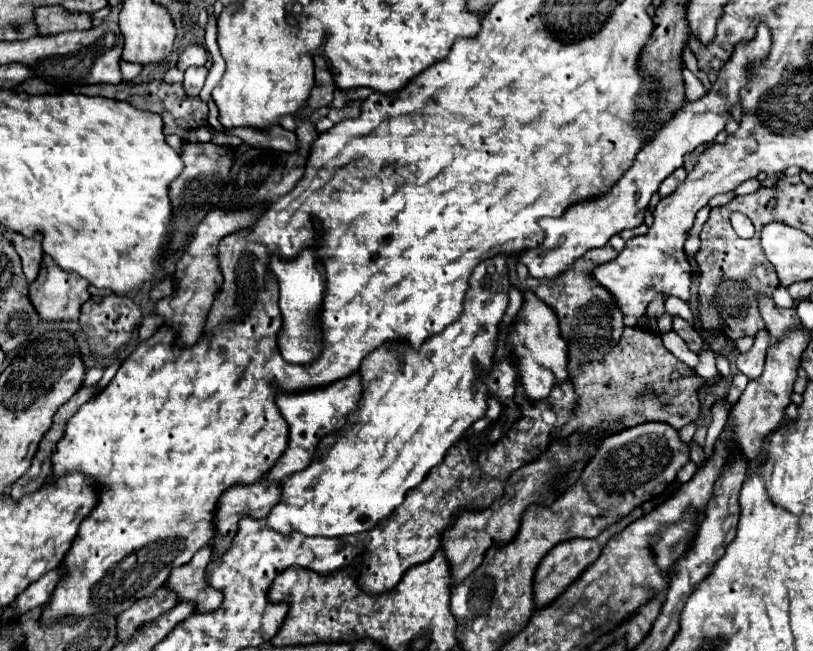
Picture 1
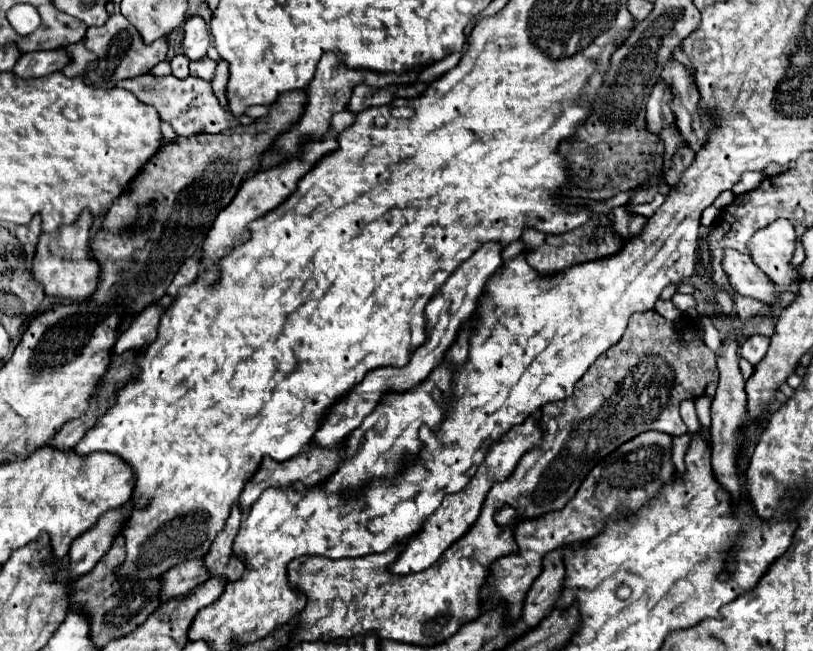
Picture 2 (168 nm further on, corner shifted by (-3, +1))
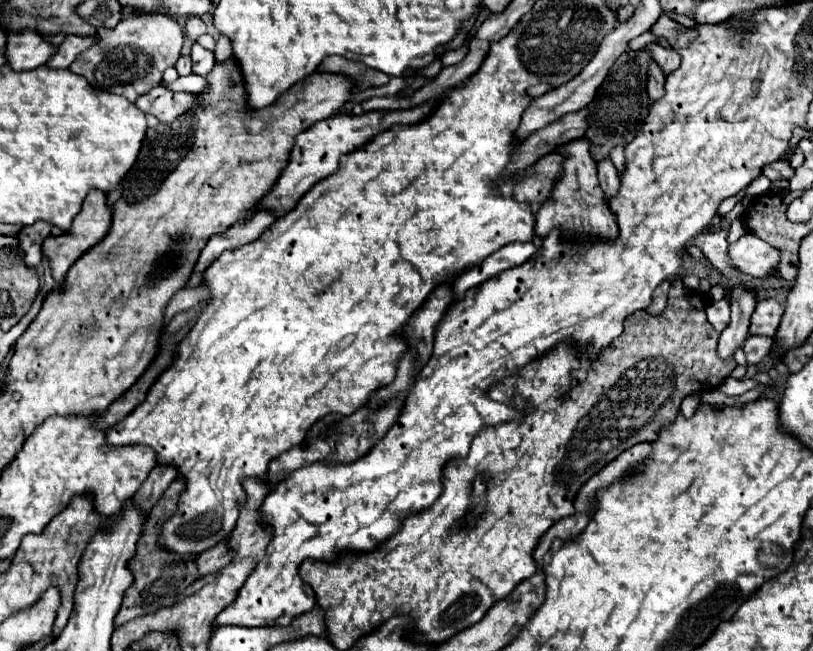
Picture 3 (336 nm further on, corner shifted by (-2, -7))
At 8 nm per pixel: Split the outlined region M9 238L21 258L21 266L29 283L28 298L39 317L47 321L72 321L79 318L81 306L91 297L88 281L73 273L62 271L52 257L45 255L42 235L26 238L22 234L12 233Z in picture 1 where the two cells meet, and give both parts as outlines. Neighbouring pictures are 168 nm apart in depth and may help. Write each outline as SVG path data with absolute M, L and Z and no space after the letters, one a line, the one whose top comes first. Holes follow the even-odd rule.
M12 233L9 236L16 253L21 258L21 266L28 283L34 282L38 278L42 259L45 255L43 252L44 241L42 235L32 238L26 238L22 234Z
M44 255L38 278L29 283L28 298L42 320L72 321L80 317L81 306L91 297L88 286L89 283L86 279L73 273L62 271L52 257Z

